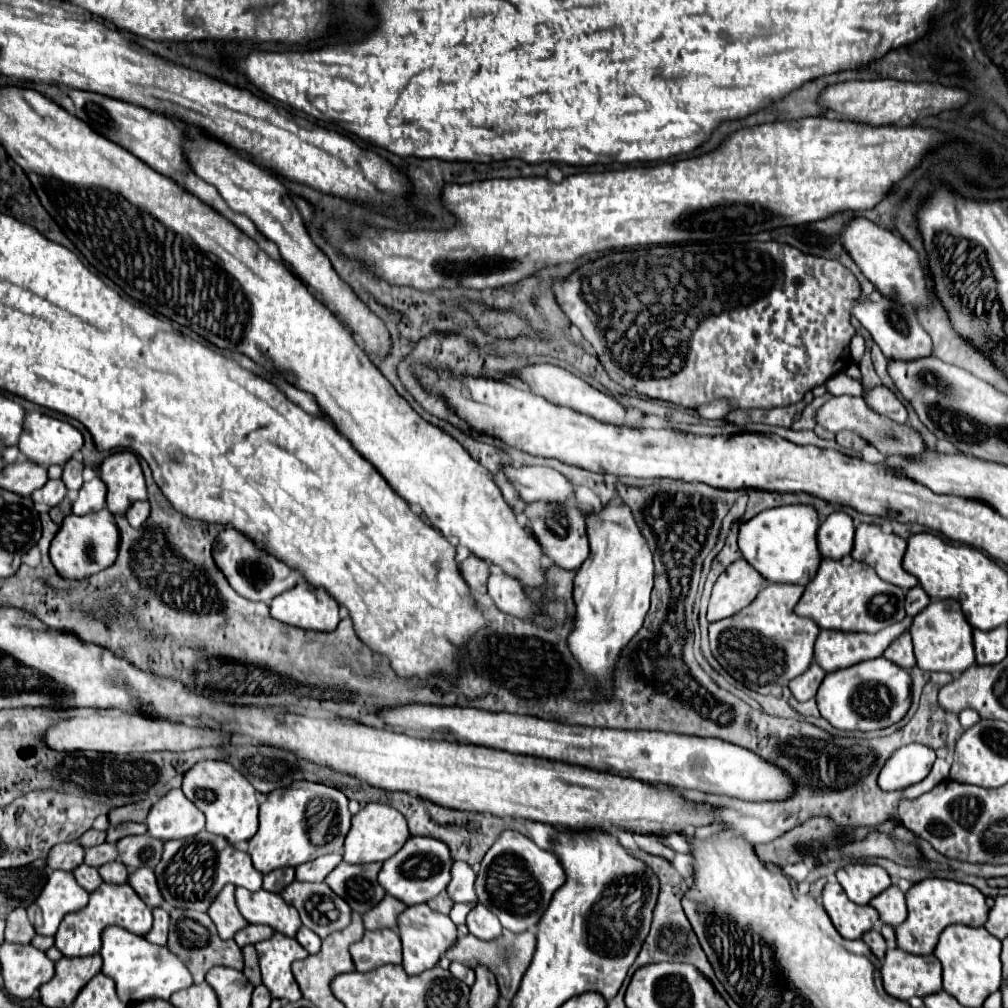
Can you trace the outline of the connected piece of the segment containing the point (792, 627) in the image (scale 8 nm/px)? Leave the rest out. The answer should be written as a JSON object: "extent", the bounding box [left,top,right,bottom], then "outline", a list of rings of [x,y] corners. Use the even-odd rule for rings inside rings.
{"extent":[710,583,820,695],"outline":[[[768,583],[752,605],[732,617],[710,623],[712,655],[736,681],[744,683],[748,689],[768,695],[776,687],[788,685],[810,667],[820,627],[810,617],[800,617],[794,613],[802,593],[802,585]]]}

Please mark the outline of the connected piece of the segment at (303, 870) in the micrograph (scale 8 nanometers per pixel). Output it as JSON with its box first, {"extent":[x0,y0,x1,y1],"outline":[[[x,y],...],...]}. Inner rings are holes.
{"extent":[296,853,342,881],"outline":[[[332,853],[326,857],[318,857],[310,863],[302,863],[296,867],[296,879],[298,881],[324,881],[326,875],[342,861],[342,855]]]}

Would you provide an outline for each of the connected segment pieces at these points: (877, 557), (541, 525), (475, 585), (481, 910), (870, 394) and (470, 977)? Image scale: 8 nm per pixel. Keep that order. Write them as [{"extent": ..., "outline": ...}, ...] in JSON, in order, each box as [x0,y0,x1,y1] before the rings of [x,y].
[{"extent":[852,523,918,591],"outline":[[[860,523],[856,527],[852,557],[874,567],[880,579],[908,591],[918,585],[918,579],[902,569],[904,553],[906,539],[900,535],[882,533],[882,529],[874,523]]]},{"extent":[524,503,588,569],"outline":[[[530,503],[524,511],[528,517],[528,527],[532,529],[534,537],[542,543],[544,553],[554,559],[554,563],[562,569],[580,569],[580,565],[588,557],[588,537],[586,525],[580,513],[574,509],[562,509],[560,505],[546,505],[546,503]]]},{"extent":[460,555,490,593],"outline":[[[470,555],[466,561],[462,561],[460,573],[472,593],[486,593],[486,579],[490,575],[486,561]]]},{"extent":[466,903,502,941],"outline":[[[480,903],[468,913],[466,927],[474,937],[478,937],[482,941],[492,941],[502,933],[502,925],[500,925],[498,917],[494,917],[494,913],[490,913]]]},{"extent":[864,385,908,423],"outline":[[[878,385],[870,391],[866,391],[864,401],[872,411],[876,411],[878,415],[888,417],[896,423],[906,423],[906,419],[908,419],[908,413],[906,413],[906,407],[902,405],[902,401],[884,385]]]},{"extent":[450,961,474,985],"outline":[[[452,961],[452,965],[450,965],[450,973],[454,973],[454,977],[458,977],[460,981],[464,981],[466,985],[474,985],[474,969],[470,969],[468,965],[464,965],[464,963],[458,963],[458,961]]]}]

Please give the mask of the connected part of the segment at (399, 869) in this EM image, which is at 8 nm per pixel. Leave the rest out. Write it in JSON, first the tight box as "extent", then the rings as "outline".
{"extent":[378,837,452,905],"outline":[[[410,837],[394,857],[382,863],[378,881],[388,895],[402,899],[406,905],[426,903],[442,889],[446,889],[450,881],[450,865],[452,865],[450,851],[442,841],[434,837]]]}

